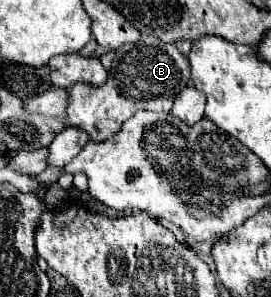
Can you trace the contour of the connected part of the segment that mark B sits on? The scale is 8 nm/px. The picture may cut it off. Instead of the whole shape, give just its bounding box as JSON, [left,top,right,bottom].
[67,36,189,142]

